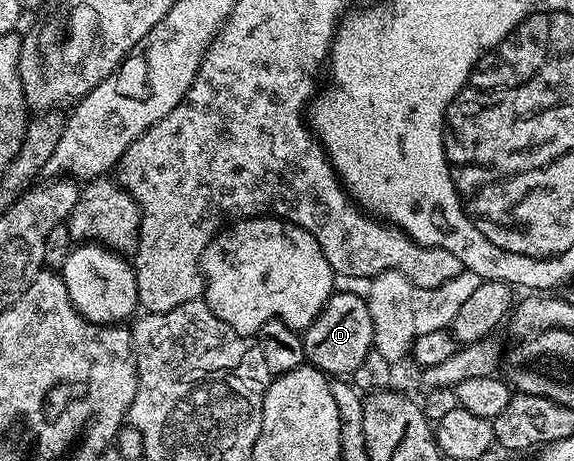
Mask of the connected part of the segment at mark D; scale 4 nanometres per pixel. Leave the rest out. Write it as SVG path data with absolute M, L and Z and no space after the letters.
M332 291L327 299L327 305L317 314L317 318L308 328L302 329L303 358L312 368L326 372L331 378L351 378L354 371L365 361L365 356L375 347L373 338L373 318L369 314L366 299L354 294L345 294Z

